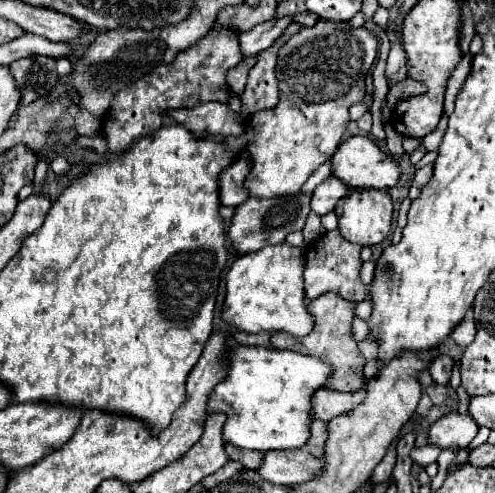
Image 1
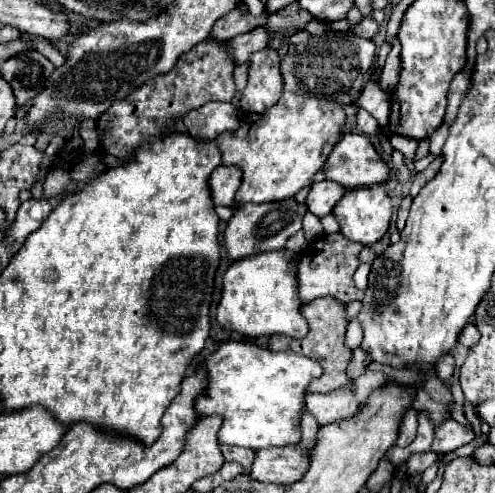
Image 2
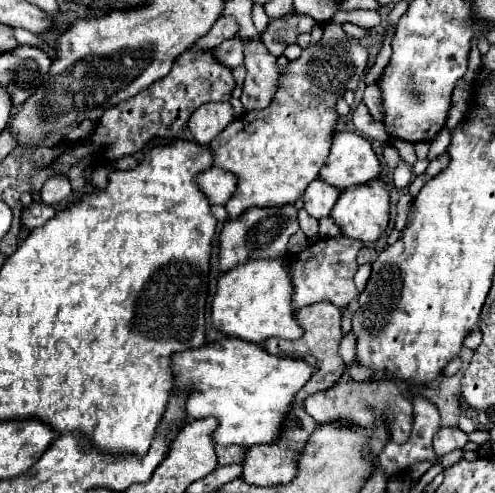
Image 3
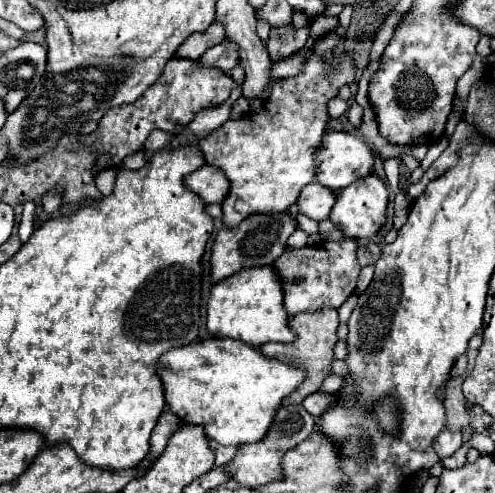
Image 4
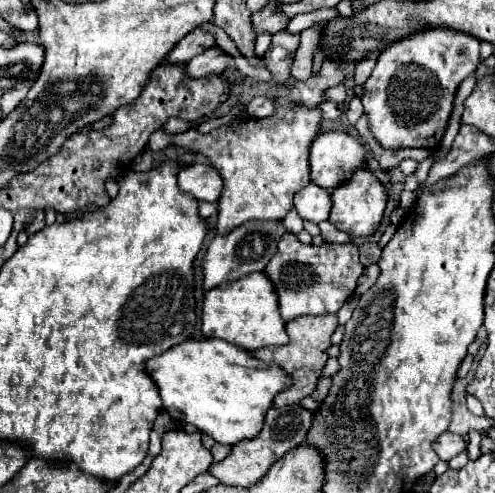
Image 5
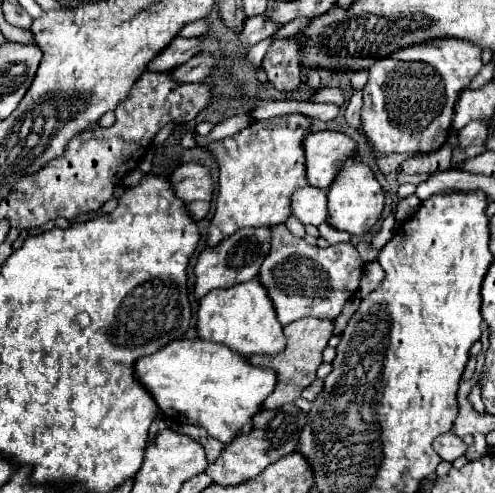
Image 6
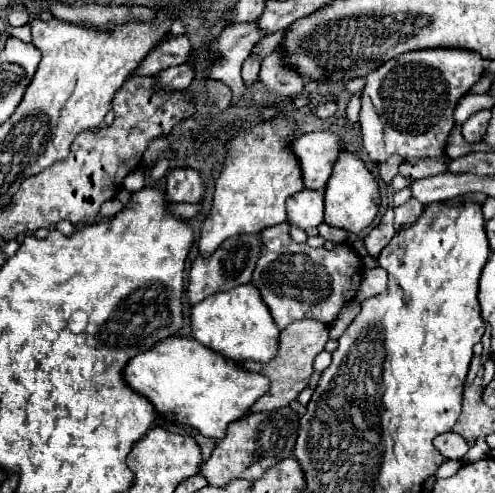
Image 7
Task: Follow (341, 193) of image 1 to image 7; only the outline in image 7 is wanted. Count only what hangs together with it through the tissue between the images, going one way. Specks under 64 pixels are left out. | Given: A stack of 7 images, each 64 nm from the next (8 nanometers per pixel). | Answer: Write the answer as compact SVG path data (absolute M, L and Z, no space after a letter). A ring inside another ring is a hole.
M300 190L286 200L288 224L302 230L318 226L324 220L324 192Z

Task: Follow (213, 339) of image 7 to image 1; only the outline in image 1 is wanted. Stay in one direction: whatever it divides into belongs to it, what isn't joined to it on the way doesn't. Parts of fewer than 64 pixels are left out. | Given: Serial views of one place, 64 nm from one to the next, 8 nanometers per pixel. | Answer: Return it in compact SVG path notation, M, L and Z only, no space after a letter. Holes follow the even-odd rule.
M288 244L268 246L254 254L238 256L226 274L226 298L222 306L222 320L248 334L258 332L288 332L296 338L308 336L312 330L312 316L304 304L304 250Z

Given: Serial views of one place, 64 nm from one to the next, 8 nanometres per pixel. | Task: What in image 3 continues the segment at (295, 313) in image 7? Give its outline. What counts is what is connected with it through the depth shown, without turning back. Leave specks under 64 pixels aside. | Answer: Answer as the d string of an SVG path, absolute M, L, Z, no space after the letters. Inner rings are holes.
M338 236L320 240L314 246L296 254L296 258L288 264L288 274L292 280L292 308L300 310L324 300L330 300L334 306L344 308L352 300L356 300L360 296L354 284L354 274L358 270L356 254L362 246L364 244L360 240Z

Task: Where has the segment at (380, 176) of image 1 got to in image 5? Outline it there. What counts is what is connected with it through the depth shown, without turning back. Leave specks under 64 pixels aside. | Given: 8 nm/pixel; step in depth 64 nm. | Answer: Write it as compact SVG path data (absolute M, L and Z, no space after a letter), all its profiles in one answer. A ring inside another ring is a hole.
M320 132L310 146L310 178L312 178L312 184L318 184L320 188L326 188L326 190L338 186L340 182L348 180L356 168L364 166L364 156L366 156L364 146L356 138L352 138L350 134Z

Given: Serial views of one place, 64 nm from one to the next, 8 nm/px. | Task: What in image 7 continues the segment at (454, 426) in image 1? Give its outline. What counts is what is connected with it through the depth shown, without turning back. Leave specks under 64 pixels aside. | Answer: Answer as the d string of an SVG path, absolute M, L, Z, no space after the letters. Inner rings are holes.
M446 432L446 434L436 436L434 446L446 460L462 460L470 448L468 442L456 432Z

